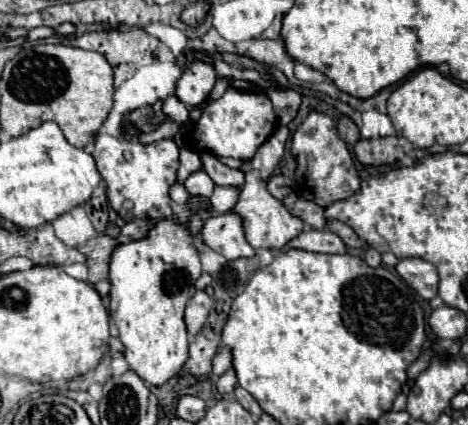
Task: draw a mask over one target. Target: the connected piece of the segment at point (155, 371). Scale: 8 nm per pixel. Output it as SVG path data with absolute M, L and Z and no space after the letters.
M194 195L188 201L190 217L188 223L180 223L176 217L160 219L148 225L148 233L144 239L136 239L130 243L118 243L110 257L110 319L118 327L120 341L126 351L124 357L130 369L148 381L150 385L164 385L170 377L180 373L188 359L188 337L184 325L184 305L194 295L194 283L200 277L200 251L194 241L202 237L202 227L208 217L212 217L210 199L202 195Z

